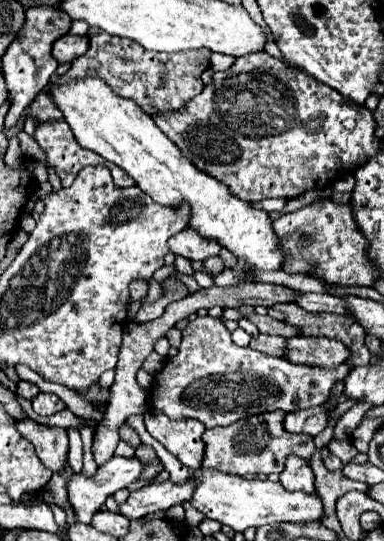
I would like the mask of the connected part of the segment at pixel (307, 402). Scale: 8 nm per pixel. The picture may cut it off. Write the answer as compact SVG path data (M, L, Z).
M210 315L196 317L188 323L188 327L182 331L182 351L178 351L176 357L170 357L164 365L164 369L154 375L154 383L150 387L150 401L152 407L166 413L172 419L198 419L208 429L230 425L238 419L252 417L258 413L268 411L298 411L298 409L310 409L324 405L332 389L338 381L344 381L350 373L350 365L342 363L336 369L324 369L324 367L312 367L312 365L296 365L290 363L284 357L270 357L260 351L254 351L250 347L238 347L230 339L230 331L224 327L222 319L214 319Z

